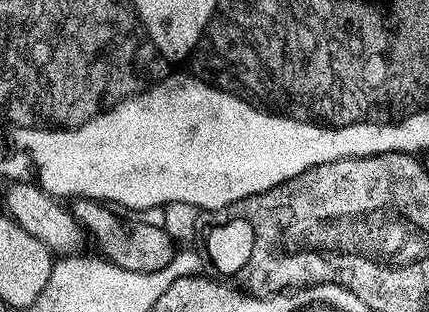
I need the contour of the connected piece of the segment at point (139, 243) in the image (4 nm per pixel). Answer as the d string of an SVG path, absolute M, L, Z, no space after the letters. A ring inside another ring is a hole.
M79 198L72 203L73 216L85 222L97 233L101 246L105 249L104 257L119 268L130 269L131 272L153 273L167 268L175 255L175 241L165 231L164 226L131 222L128 217L114 212L108 205L91 198ZM85 221L85 222L84 222Z

